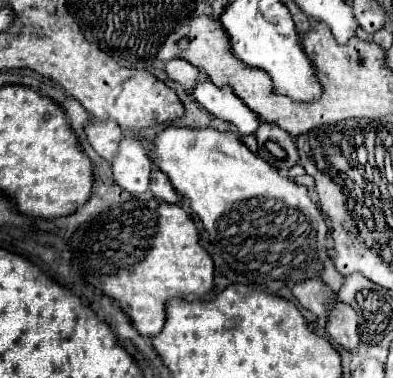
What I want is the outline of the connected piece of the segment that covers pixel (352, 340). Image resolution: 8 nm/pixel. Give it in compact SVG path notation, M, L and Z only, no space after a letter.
M340 307L336 309L336 313L330 313L326 331L348 353L352 355L358 353L358 347L362 345L362 341L358 335L358 319L352 307Z

